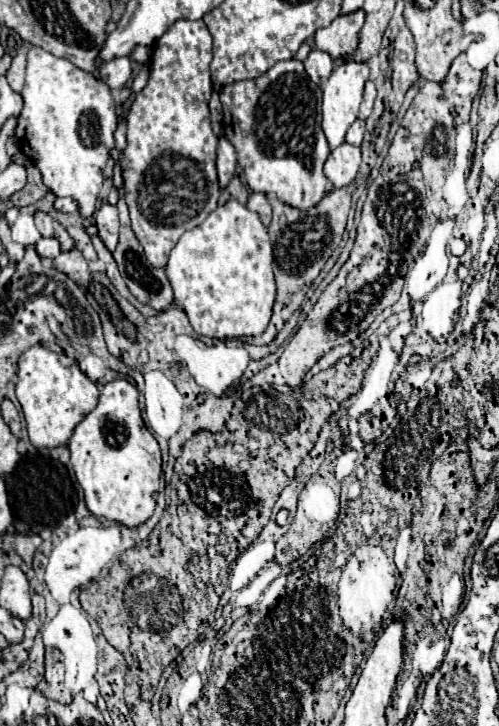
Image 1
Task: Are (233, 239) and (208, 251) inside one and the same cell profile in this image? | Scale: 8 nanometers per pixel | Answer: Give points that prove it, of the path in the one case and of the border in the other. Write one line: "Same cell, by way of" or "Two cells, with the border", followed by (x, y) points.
Same cell, by way of (217, 243)

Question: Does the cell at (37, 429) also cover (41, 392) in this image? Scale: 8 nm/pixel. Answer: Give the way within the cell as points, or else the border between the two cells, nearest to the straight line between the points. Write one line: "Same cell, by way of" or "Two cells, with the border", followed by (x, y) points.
Same cell, by way of (41, 411)

